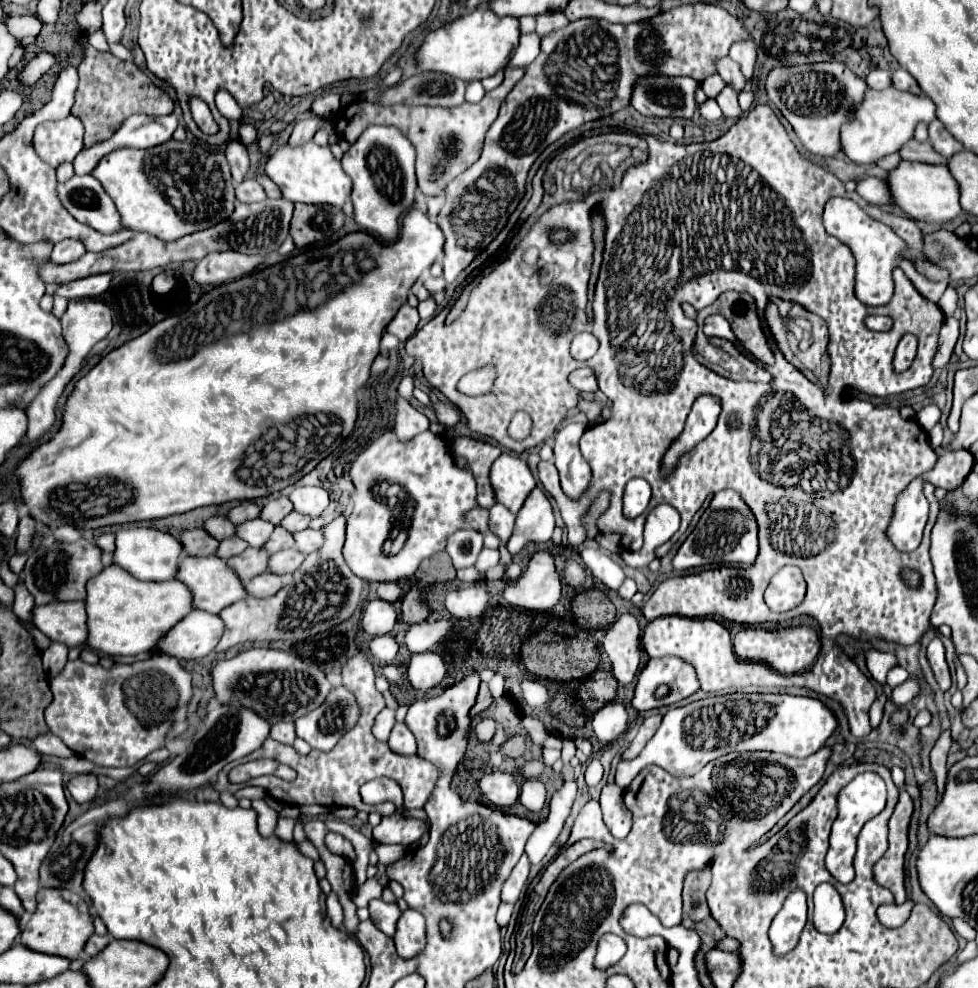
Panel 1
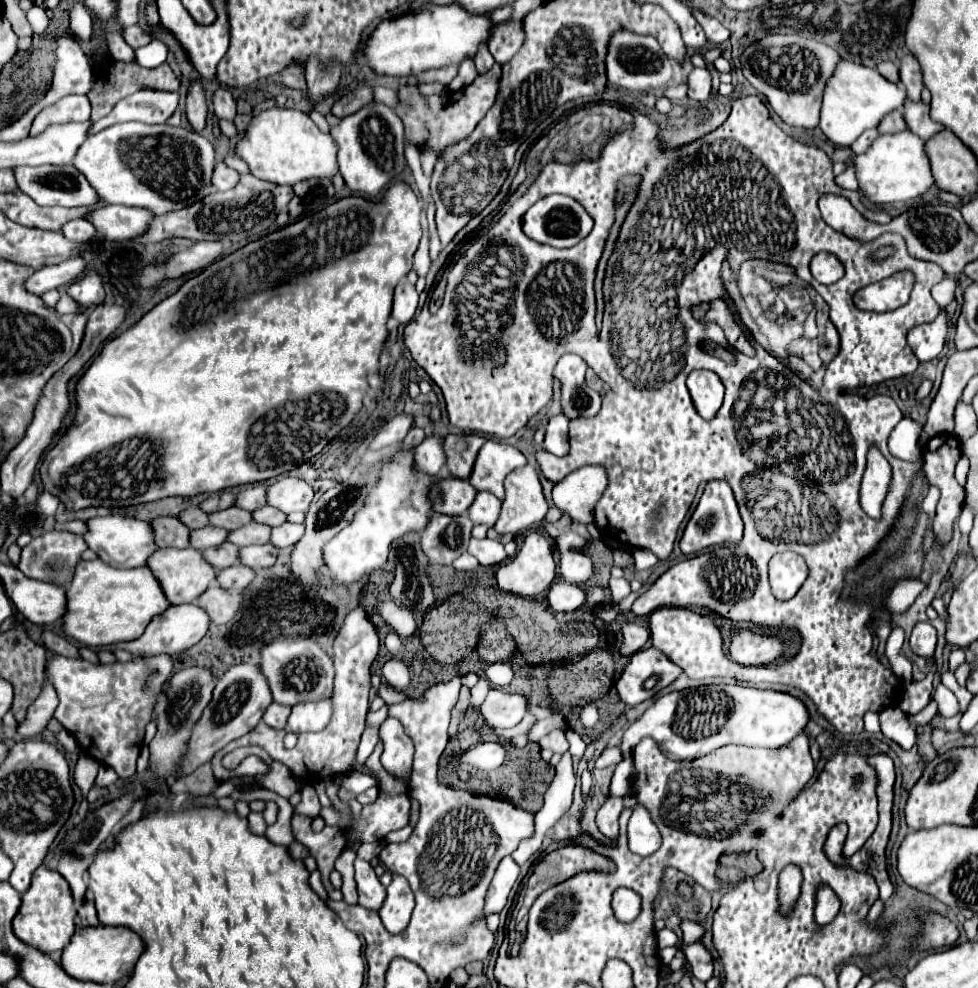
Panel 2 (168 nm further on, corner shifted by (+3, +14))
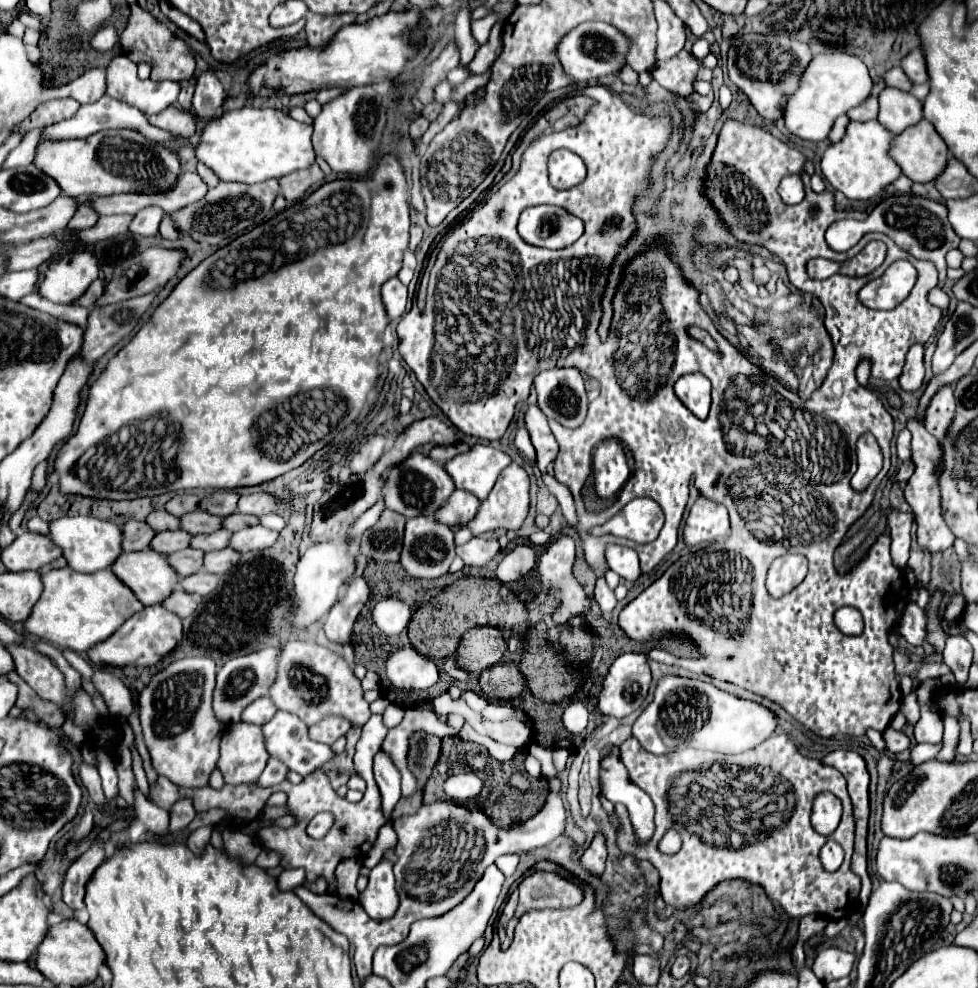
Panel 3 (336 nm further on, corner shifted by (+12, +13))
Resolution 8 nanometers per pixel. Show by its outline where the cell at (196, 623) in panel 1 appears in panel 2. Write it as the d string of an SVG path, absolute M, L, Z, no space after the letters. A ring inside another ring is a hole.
M188 603L188 605L172 605L168 611L156 615L150 621L150 625L146 627L146 631L138 639L118 643L118 645L112 645L108 649L110 651L126 649L134 657L138 657L138 655L160 655L160 653L174 655L174 653L182 653L182 651L190 649L192 645L196 645L208 633L208 627L210 627L210 615L200 605L192 605L192 603Z

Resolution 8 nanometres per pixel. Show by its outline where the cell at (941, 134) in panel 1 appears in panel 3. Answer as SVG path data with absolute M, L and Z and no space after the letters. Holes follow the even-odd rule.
M887 86L879 92L877 98L879 98L877 122L891 134L899 134L899 130L905 130L907 126L923 118L923 104L909 92Z

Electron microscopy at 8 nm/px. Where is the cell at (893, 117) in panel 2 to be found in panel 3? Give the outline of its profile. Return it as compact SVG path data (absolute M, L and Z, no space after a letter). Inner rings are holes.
M873 90L873 92L869 94L869 98L865 98L865 100L863 100L859 106L851 108L851 110L847 112L847 116L849 116L851 120L865 122L865 120L873 120L877 110L879 110L879 104L877 104L877 92Z

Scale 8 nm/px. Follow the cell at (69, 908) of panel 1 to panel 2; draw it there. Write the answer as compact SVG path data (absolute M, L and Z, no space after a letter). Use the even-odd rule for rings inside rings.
M44 865L38 867L32 877L30 889L22 895L22 905L12 921L12 927L16 937L44 953L62 951L76 931L76 907L68 881L58 871L50 871Z

